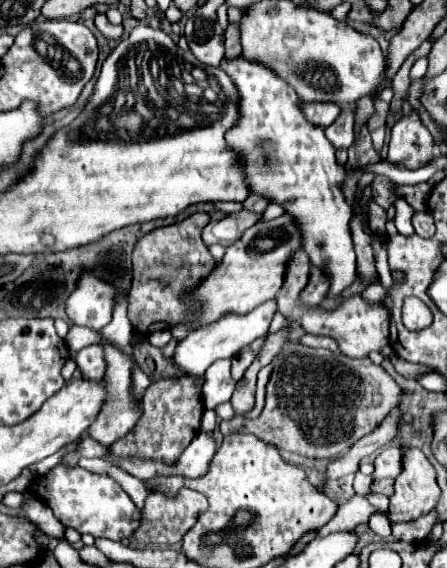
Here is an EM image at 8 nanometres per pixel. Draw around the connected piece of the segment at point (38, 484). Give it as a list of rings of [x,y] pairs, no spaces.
[[[58,464],[48,474],[38,476],[28,486],[30,492],[38,500],[42,500],[48,508],[52,508],[54,516],[64,524],[80,534],[92,534],[94,538],[108,538],[108,540],[122,540],[132,536],[132,526],[126,518],[126,492],[120,488],[116,480],[106,474],[94,474],[80,466],[72,468],[66,464]]]

